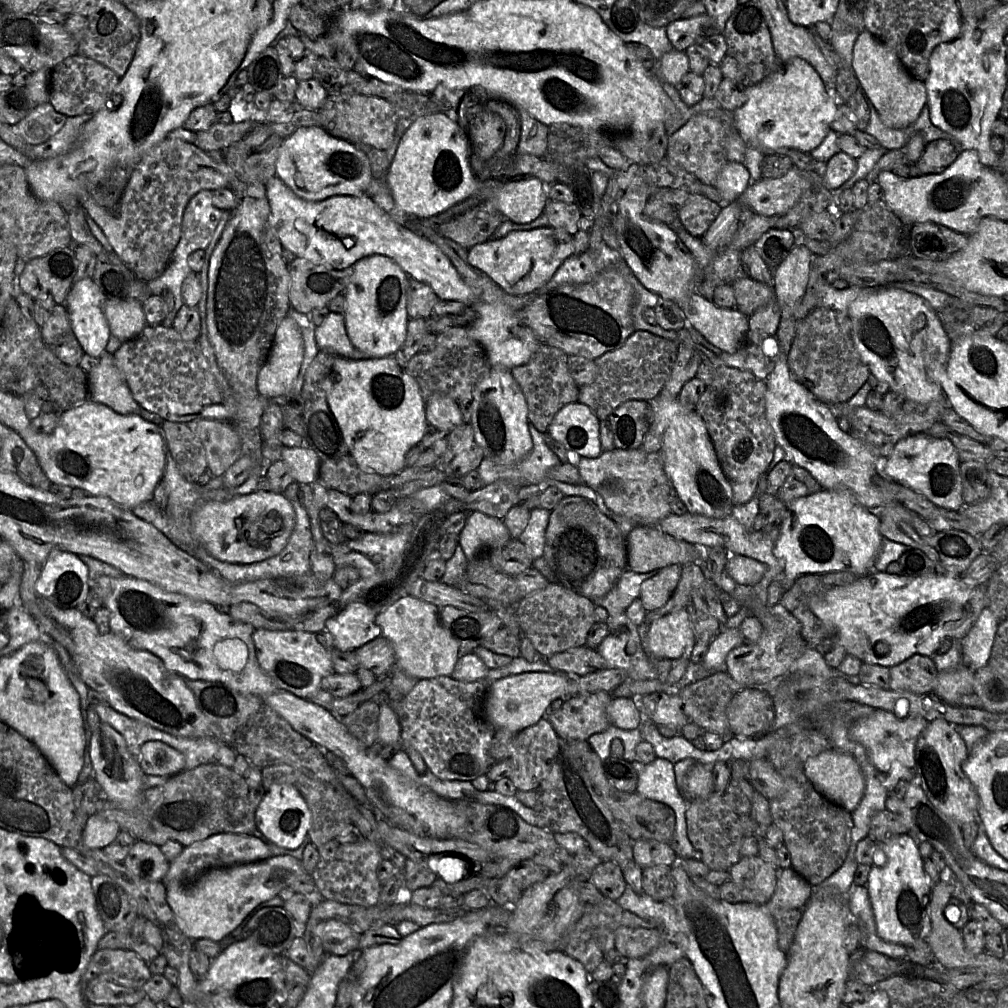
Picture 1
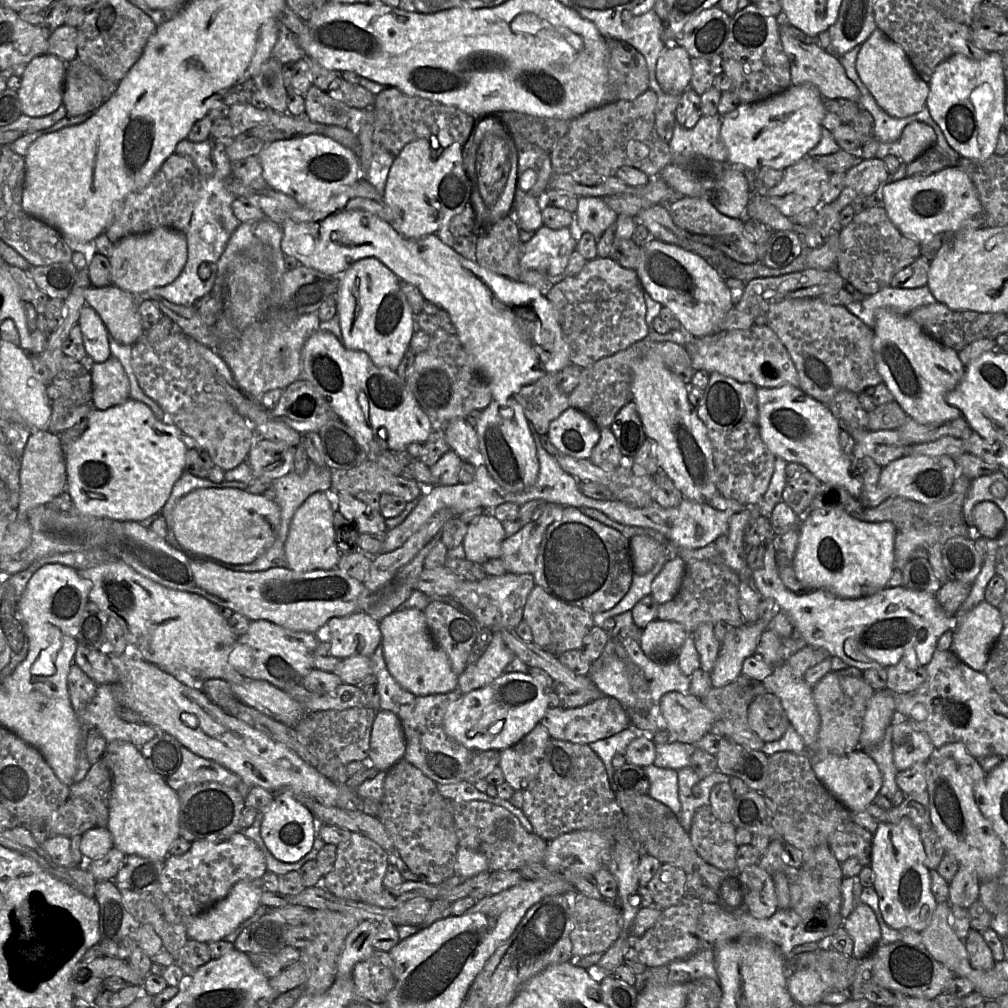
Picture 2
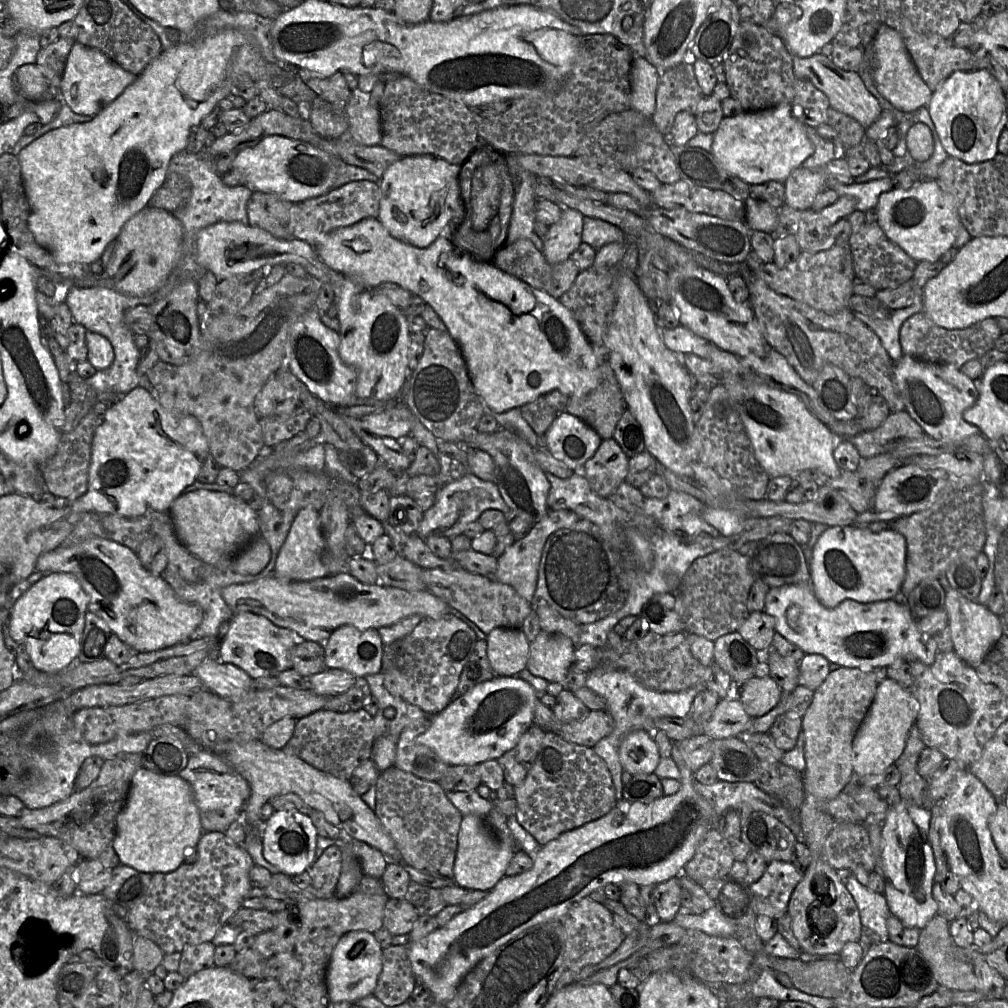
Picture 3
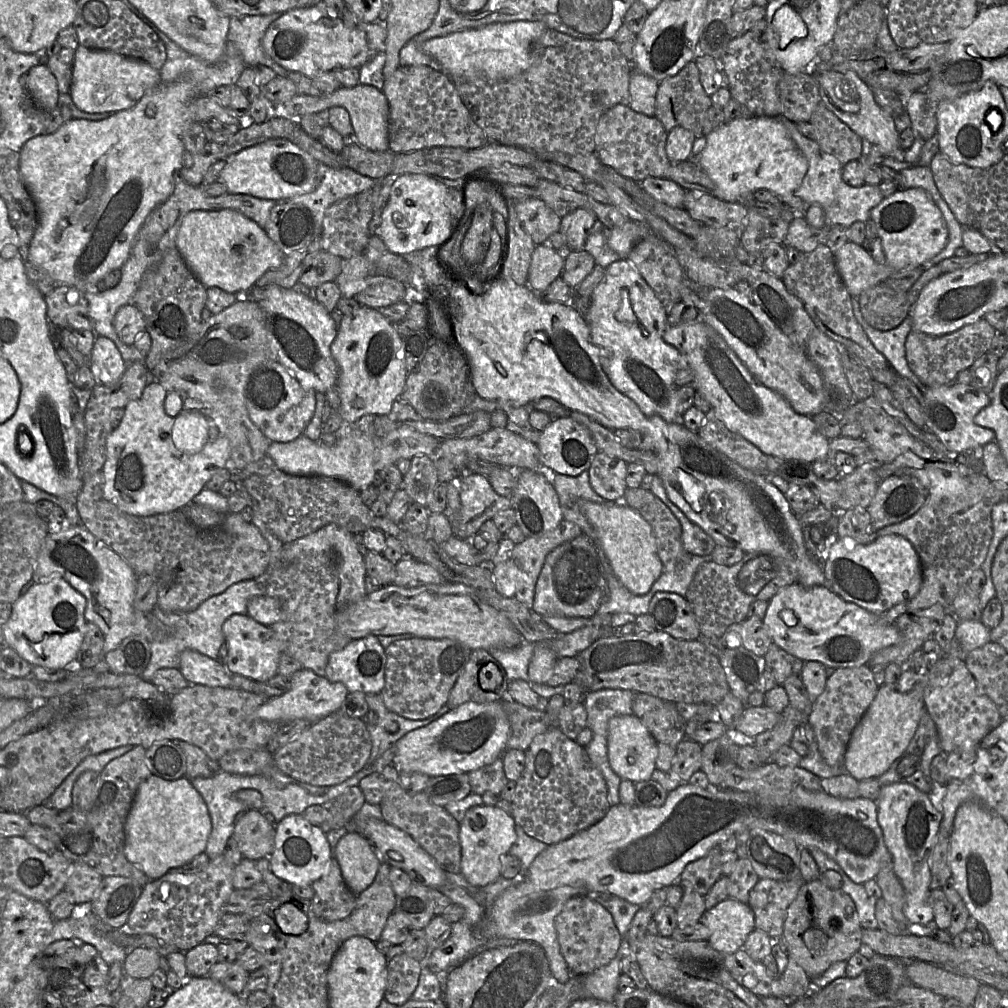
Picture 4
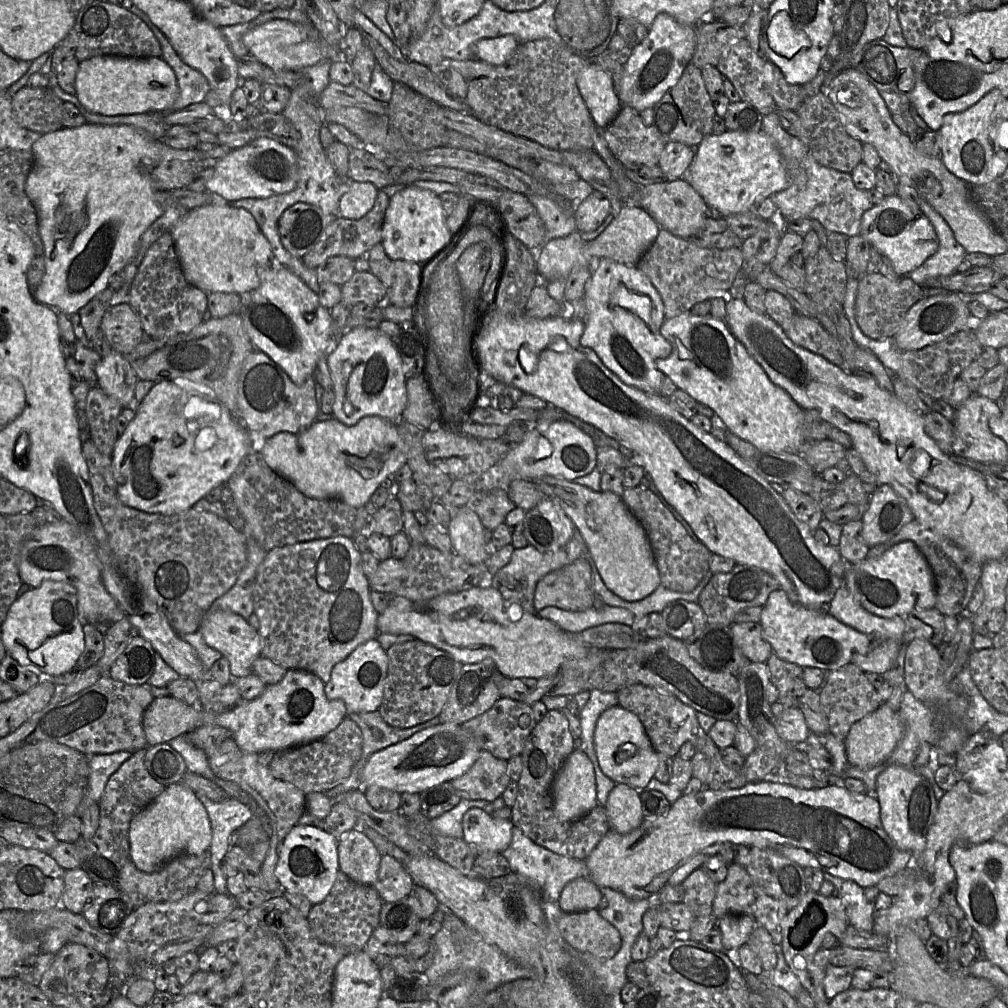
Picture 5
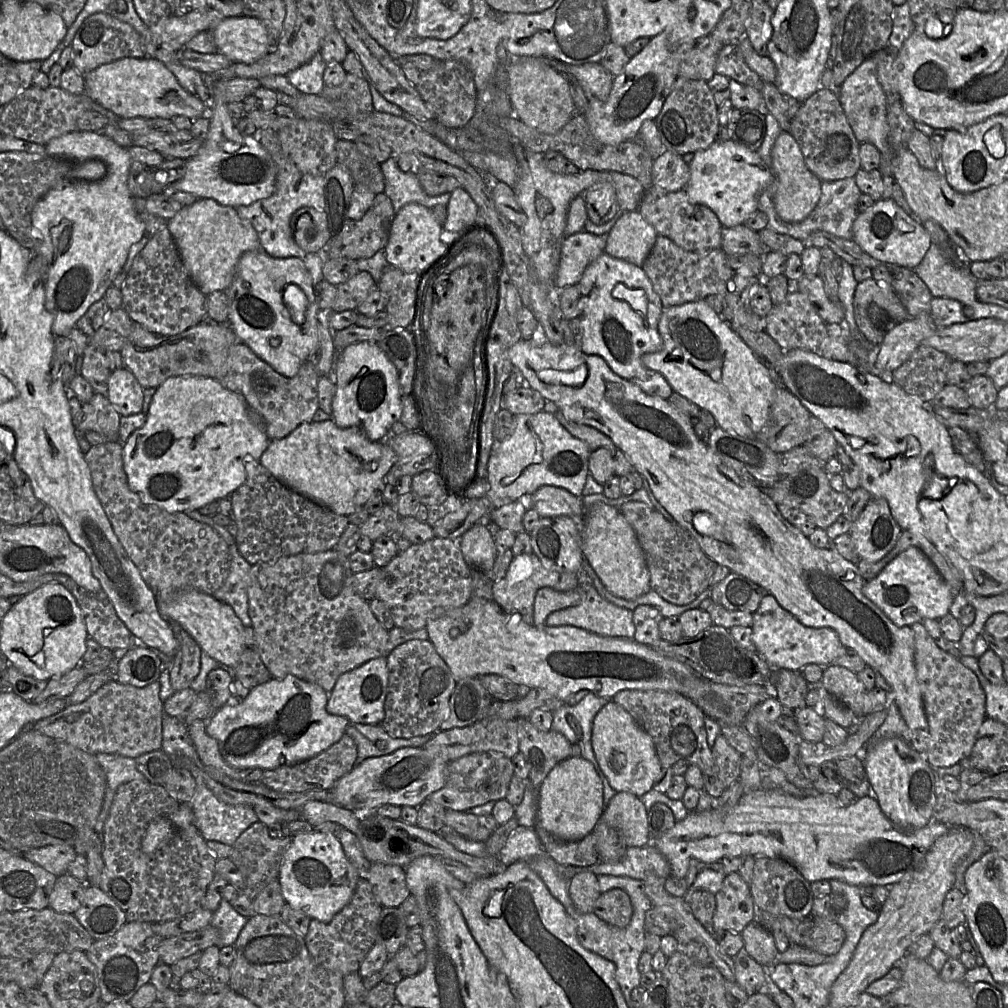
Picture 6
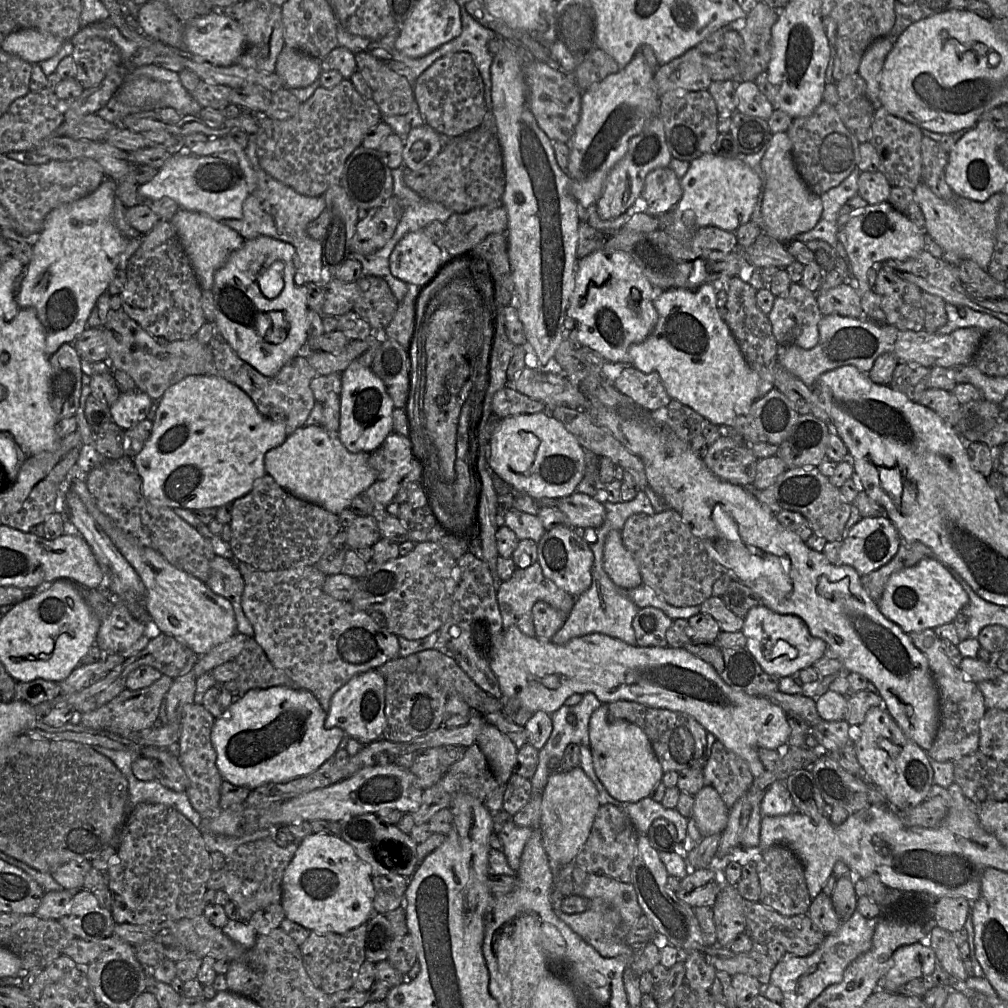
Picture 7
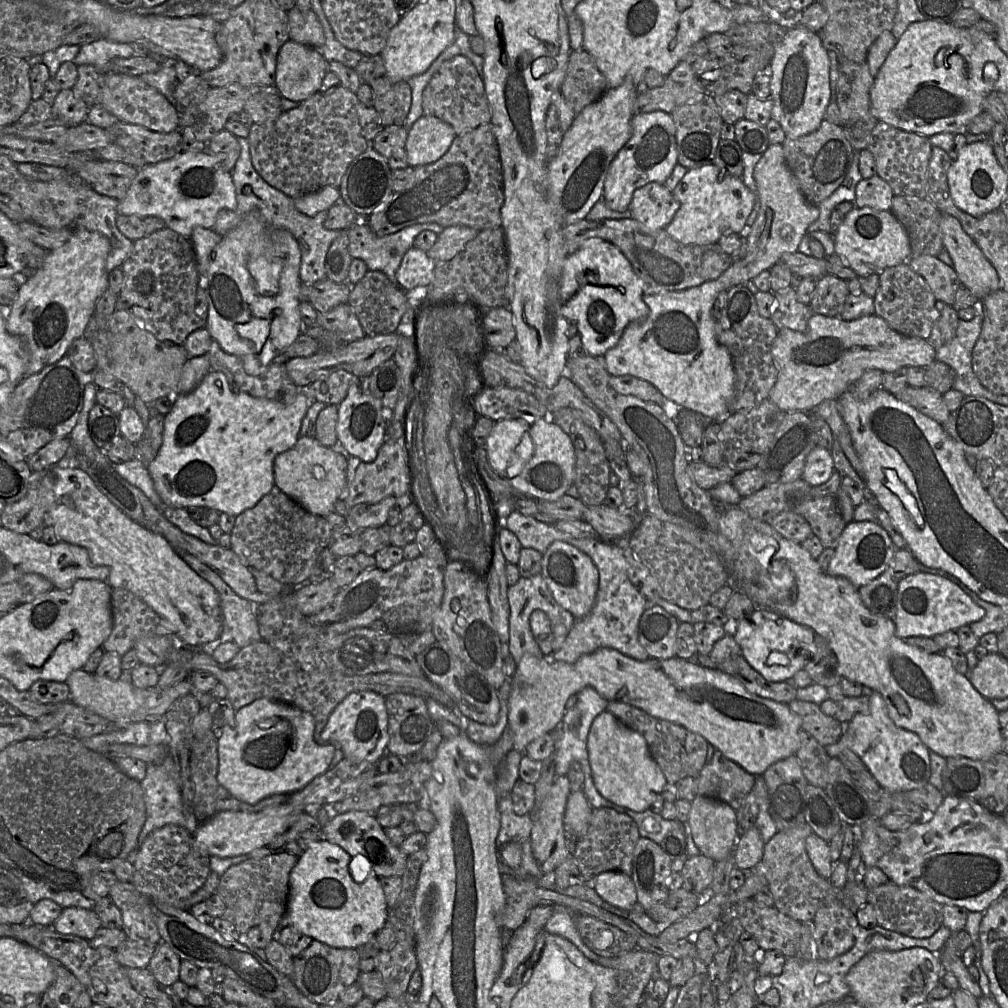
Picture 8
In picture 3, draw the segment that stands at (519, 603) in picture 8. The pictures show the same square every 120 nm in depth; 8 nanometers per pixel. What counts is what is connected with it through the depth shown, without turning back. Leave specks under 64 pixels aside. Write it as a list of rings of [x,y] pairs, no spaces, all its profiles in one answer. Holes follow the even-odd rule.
[[[550,509],[539,522],[532,526],[526,536],[515,540],[514,544],[509,546],[503,555],[497,559],[494,578],[503,584],[510,585],[521,597],[532,603],[537,587],[539,565],[547,539],[557,530],[568,528],[579,519],[580,517],[571,510]]]

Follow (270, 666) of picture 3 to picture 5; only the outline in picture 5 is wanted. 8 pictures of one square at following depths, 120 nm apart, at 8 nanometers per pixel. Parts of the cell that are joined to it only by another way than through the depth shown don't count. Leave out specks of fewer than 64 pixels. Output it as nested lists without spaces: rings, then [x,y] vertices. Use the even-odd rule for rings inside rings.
[[[208,610],[201,621],[200,630],[206,643],[229,660],[232,681],[253,673],[253,664],[261,656],[262,644],[258,630],[247,620],[231,611]]]

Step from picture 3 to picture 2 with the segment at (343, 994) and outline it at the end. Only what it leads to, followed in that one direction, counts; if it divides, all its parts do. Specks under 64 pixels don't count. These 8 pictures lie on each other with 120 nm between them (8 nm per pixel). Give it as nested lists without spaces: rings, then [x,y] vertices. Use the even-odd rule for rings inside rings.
[[[361,921],[347,936],[337,964],[337,977],[351,977],[355,965],[375,951],[376,921]]]

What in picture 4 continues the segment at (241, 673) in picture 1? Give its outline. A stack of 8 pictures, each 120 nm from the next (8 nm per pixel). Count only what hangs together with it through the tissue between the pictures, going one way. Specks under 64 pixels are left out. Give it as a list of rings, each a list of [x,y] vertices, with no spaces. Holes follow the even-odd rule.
[[[82,524],[48,533],[41,546],[33,579],[37,582],[57,576],[63,577],[85,596],[85,619],[96,624],[102,631],[104,656],[129,636],[142,635],[150,640],[156,635],[156,625],[151,615],[143,614],[134,607],[137,574],[119,554]]]

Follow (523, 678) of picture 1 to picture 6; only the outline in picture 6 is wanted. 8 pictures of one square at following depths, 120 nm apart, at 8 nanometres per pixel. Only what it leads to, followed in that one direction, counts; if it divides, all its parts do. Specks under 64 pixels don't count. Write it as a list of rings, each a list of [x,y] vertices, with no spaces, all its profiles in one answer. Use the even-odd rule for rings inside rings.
[[[403,747],[391,754],[364,760],[341,777],[331,791],[335,803],[354,812],[359,820],[374,815],[375,809],[385,804],[417,807],[445,785],[448,763],[421,747]]]

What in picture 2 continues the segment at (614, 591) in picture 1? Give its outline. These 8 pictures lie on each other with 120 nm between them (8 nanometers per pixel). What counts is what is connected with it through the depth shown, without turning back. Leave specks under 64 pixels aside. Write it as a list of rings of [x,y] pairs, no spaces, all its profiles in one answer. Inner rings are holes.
[[[660,561],[650,572],[644,575],[633,574],[631,586],[623,599],[612,609],[593,615],[594,626],[603,628],[604,622],[608,618],[614,618],[619,614],[631,611],[641,598],[650,595],[652,582],[666,562]]]

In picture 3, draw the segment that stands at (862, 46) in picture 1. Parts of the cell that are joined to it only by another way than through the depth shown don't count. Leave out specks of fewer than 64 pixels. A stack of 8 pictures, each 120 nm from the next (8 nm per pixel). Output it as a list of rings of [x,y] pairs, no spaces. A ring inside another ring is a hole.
[[[881,25],[874,39],[875,73],[874,81],[877,90],[895,109],[912,112],[928,106],[933,92],[919,75],[903,38],[894,29]]]

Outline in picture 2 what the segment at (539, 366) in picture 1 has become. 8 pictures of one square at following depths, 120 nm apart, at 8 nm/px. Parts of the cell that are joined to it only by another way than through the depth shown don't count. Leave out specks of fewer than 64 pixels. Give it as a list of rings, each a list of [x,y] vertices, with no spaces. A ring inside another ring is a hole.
[[[548,374],[523,386],[513,397],[522,406],[527,420],[535,427],[539,435],[548,434],[550,423],[570,407],[569,395],[560,389],[556,374]]]

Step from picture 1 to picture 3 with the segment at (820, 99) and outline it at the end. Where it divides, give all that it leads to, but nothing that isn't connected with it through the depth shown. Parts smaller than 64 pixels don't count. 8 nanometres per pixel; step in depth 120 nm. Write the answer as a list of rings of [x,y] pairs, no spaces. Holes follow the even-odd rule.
[[[792,103],[772,108],[742,111],[735,117],[723,117],[714,133],[712,155],[731,174],[749,185],[776,180],[782,183],[814,152],[804,125],[793,113]]]

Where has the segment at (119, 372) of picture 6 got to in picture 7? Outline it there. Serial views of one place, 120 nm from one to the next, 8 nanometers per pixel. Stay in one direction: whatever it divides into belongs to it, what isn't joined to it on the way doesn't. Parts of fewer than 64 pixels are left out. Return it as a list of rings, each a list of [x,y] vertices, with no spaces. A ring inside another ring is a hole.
[[[140,389],[121,392],[117,401],[110,406],[113,421],[124,431],[147,418],[152,398]]]

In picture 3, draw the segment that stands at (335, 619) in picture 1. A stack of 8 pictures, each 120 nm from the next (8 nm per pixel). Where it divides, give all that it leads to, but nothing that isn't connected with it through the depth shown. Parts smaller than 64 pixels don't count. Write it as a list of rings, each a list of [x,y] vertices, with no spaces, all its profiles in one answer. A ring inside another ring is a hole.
[[[352,625],[337,628],[325,644],[325,664],[328,669],[341,669],[356,678],[381,672],[384,645],[378,629],[359,630]]]

